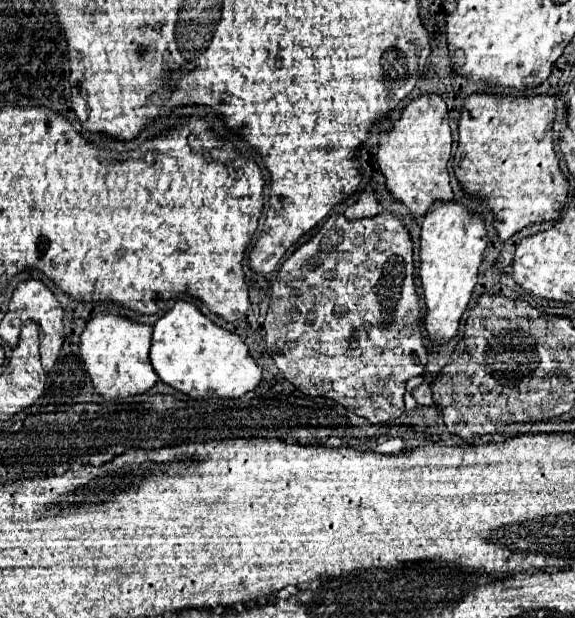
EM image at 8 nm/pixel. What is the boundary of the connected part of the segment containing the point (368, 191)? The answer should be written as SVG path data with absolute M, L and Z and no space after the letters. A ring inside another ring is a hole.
M367 183L367 187L359 193L357 201L345 209L345 217L347 217L347 219L373 217L373 215L377 215L377 213L379 213L379 209L377 209L377 199L375 199L375 195L373 195L373 185L371 185L371 183Z

